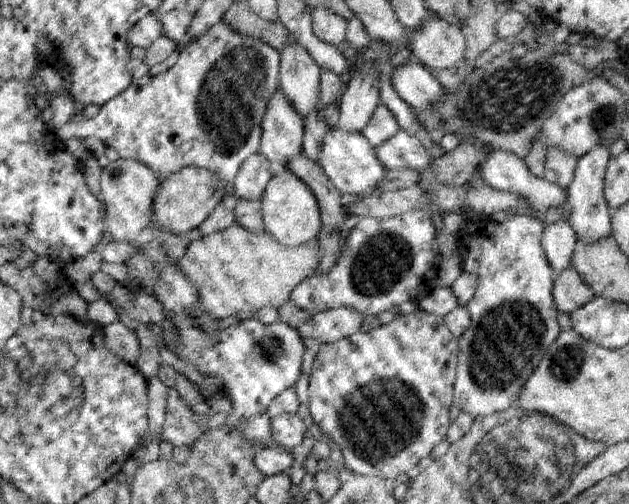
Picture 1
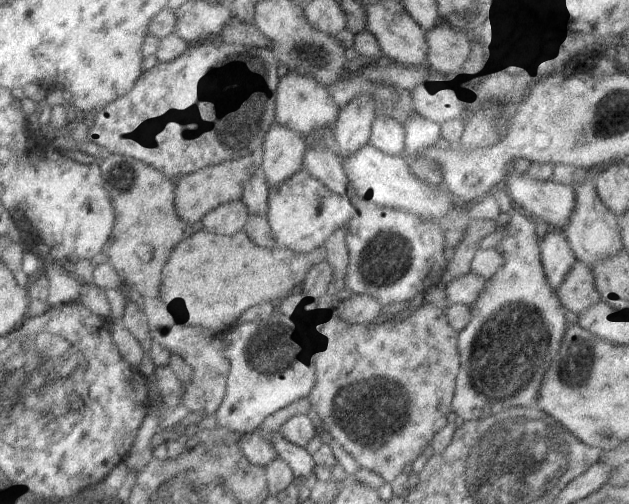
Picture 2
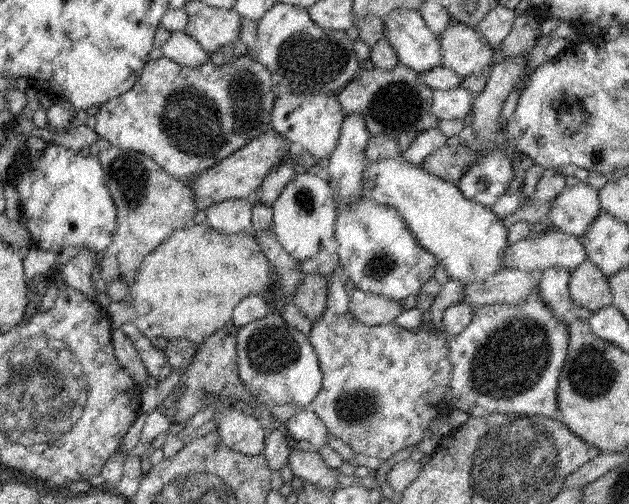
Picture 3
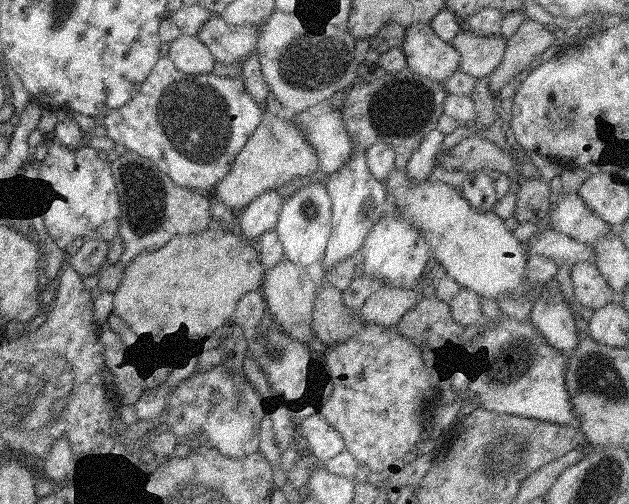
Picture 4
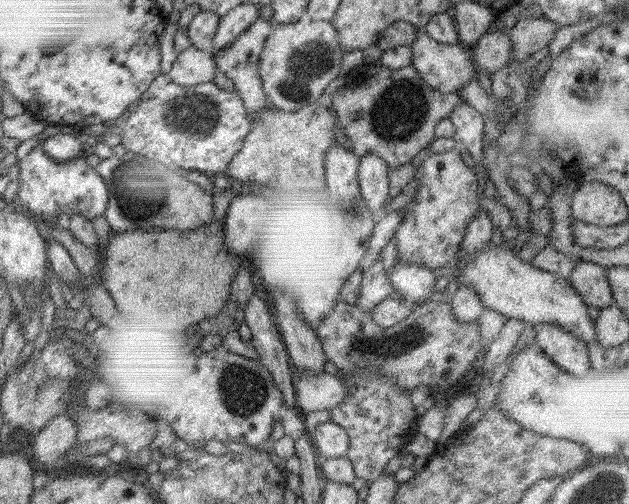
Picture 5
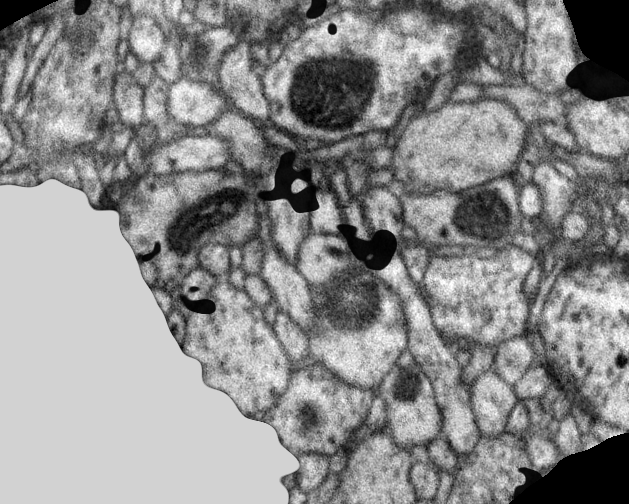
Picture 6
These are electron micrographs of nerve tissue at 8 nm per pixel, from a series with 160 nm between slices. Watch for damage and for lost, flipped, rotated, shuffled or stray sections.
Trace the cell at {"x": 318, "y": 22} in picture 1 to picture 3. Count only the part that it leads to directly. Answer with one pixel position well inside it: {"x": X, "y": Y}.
{"x": 334, "y": 12}

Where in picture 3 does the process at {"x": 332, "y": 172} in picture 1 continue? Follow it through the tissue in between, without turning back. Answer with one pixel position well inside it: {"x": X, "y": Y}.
{"x": 470, "y": 240}

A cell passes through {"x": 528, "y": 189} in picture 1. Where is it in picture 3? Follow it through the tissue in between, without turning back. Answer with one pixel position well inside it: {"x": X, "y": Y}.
{"x": 573, "y": 211}

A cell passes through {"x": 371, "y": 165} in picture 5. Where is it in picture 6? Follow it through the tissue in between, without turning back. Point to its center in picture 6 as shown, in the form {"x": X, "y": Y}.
{"x": 293, "y": 338}

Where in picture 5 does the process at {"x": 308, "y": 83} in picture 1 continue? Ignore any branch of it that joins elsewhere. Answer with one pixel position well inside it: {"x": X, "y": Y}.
{"x": 341, "y": 167}

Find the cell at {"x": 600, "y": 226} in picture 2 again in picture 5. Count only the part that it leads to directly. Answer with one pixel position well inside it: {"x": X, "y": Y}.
{"x": 627, "y": 287}

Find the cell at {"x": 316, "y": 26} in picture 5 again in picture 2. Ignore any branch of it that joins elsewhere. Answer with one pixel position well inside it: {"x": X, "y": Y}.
{"x": 304, "y": 51}

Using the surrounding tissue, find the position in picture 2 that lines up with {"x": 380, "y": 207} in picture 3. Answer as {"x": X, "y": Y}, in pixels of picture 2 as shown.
{"x": 385, "y": 205}

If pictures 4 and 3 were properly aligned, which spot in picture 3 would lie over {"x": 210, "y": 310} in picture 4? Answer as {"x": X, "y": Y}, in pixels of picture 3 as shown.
{"x": 211, "y": 304}

